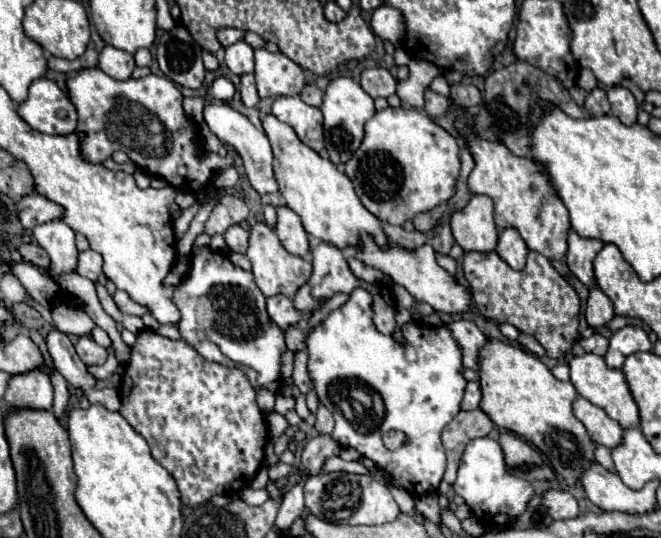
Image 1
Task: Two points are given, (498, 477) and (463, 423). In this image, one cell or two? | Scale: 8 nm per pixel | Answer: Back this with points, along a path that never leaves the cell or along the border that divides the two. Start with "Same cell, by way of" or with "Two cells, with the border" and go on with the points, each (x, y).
Two cells, with the border (451, 485), (456, 481), (458, 466), (462, 454), (464, 453), (465, 447), (468, 445), (468, 442), (479, 437), (491, 435)

